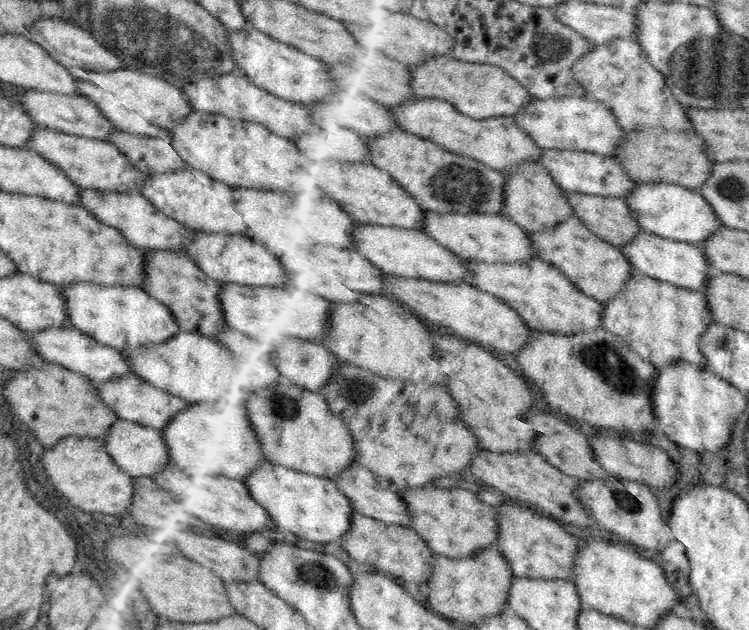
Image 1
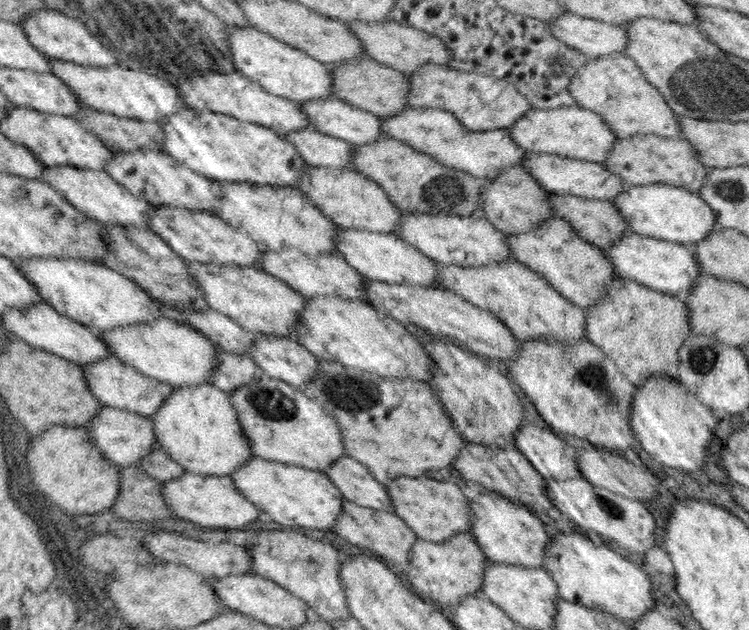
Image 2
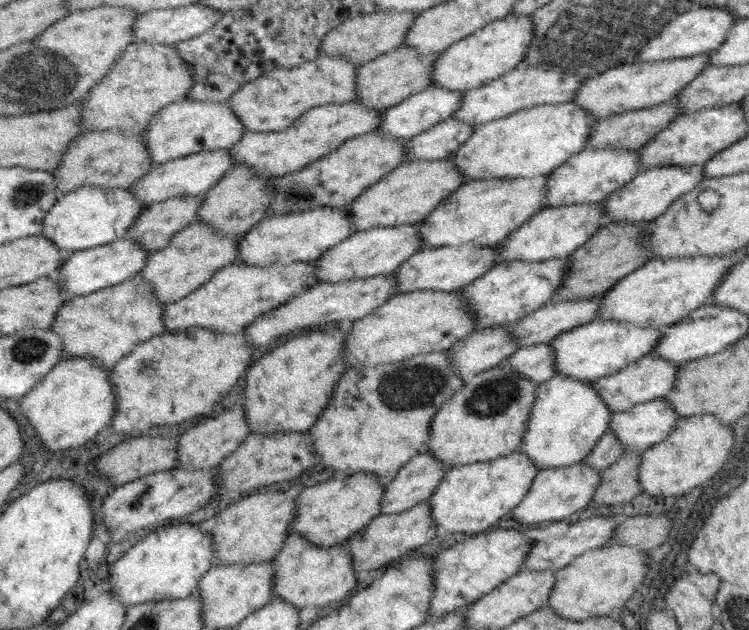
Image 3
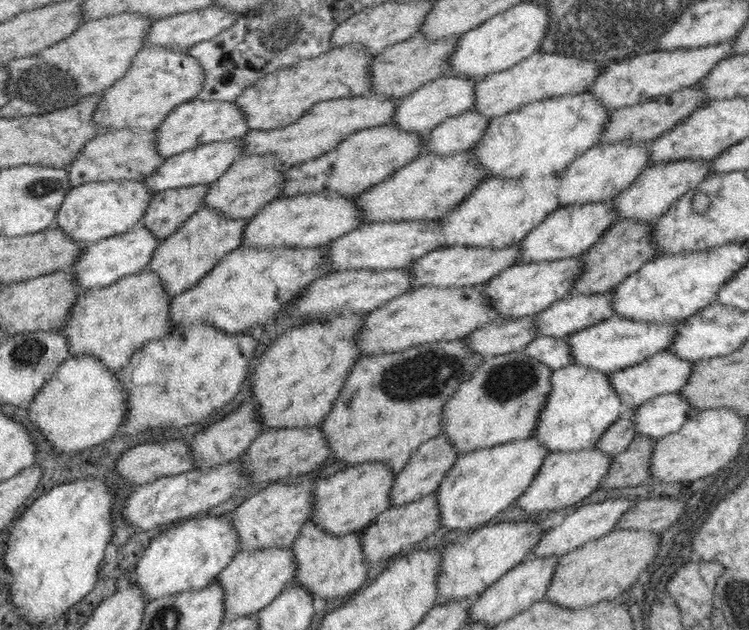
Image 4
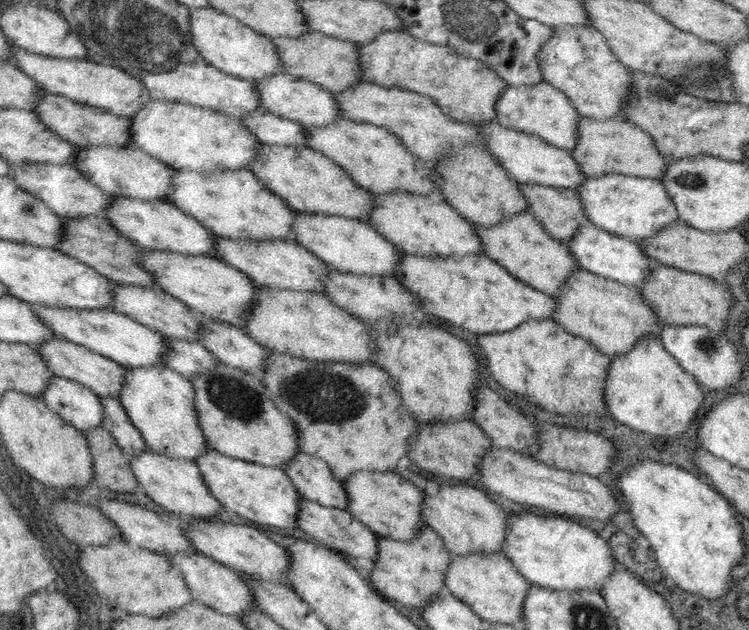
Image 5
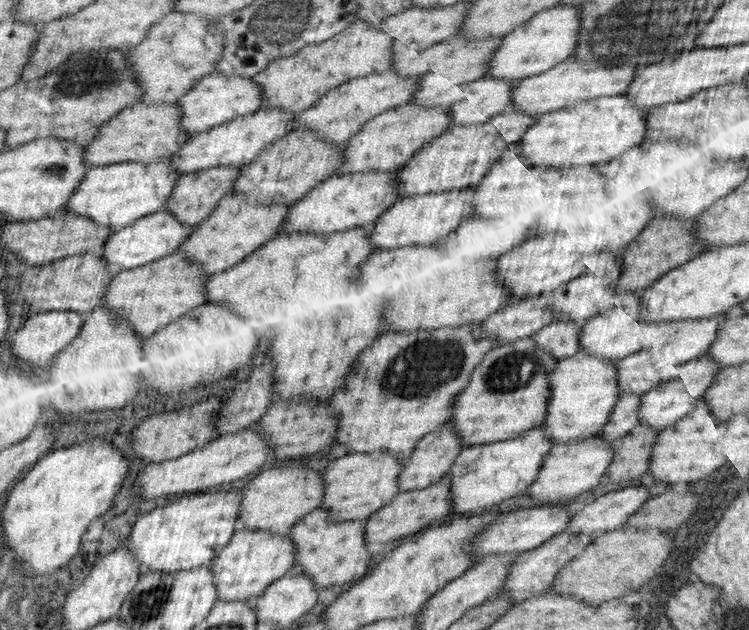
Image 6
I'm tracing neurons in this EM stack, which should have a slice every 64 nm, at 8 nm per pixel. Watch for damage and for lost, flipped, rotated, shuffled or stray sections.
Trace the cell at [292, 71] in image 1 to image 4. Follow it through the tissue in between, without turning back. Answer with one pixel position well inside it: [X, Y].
[504, 41]

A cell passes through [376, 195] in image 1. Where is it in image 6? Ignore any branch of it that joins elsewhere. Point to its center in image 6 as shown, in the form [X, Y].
[460, 157]

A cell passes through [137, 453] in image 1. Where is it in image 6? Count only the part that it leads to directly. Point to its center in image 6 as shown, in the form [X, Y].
[663, 406]

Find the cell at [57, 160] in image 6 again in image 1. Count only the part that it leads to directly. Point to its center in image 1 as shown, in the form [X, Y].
[747, 196]

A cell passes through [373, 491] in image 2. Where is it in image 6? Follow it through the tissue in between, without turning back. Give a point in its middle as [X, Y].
[431, 460]

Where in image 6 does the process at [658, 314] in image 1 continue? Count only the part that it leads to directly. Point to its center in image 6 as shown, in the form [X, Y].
[151, 296]

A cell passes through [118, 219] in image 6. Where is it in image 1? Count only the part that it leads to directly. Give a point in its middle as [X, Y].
[665, 209]

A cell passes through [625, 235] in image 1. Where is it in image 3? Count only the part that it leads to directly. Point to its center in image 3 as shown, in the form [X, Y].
[156, 227]

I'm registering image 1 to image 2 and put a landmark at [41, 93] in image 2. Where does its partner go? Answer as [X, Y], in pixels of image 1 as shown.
[56, 109]

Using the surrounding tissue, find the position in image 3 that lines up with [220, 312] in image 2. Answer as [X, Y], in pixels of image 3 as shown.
[526, 312]

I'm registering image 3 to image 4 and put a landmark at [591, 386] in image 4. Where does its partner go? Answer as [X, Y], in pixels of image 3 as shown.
[587, 393]

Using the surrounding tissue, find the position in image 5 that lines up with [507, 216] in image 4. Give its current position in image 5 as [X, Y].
[241, 212]

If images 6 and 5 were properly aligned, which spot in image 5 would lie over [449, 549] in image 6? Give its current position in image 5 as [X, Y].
[287, 556]

